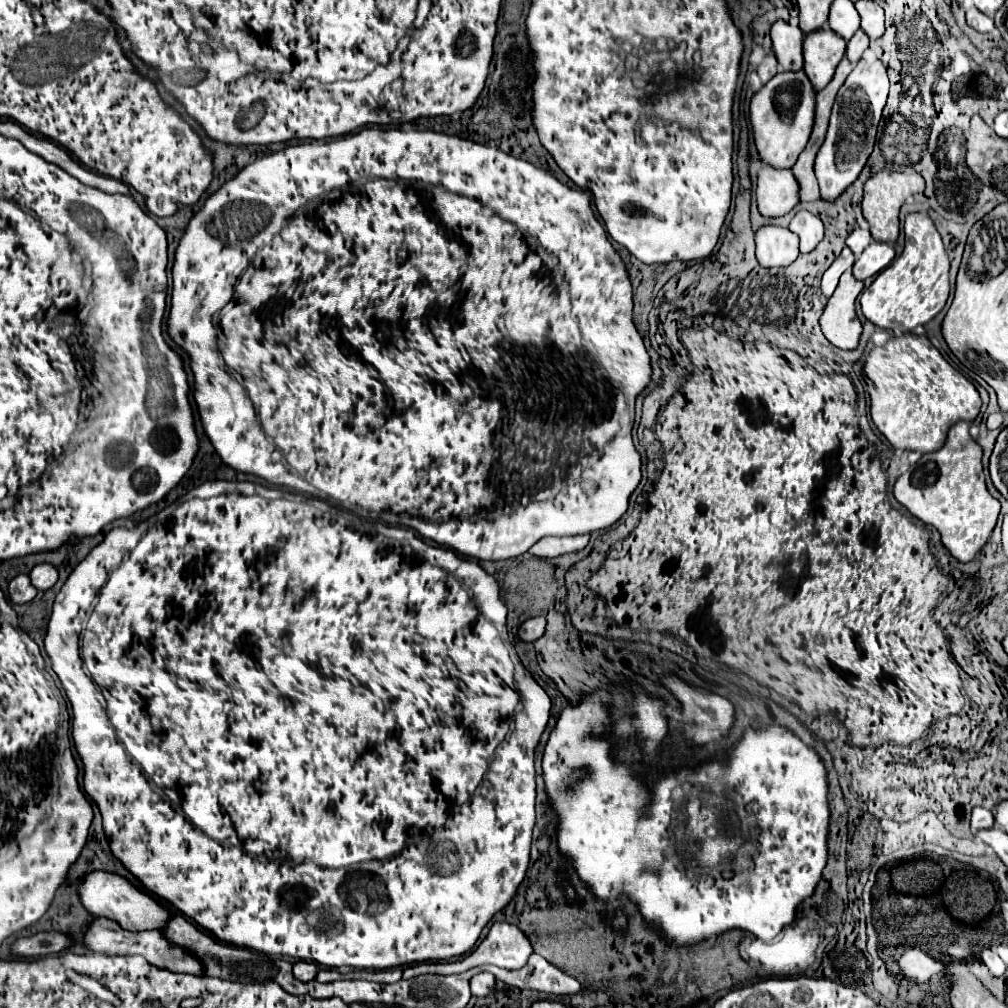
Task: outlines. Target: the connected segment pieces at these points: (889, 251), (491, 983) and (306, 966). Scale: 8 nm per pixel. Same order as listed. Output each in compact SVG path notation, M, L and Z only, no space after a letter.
M873 240L863 250L863 254L855 260L855 264L853 264L853 276L857 280L867 280L867 278L879 274L881 270L885 270L891 264L893 258L895 258L895 250L889 244Z
M481 972L469 980L469 986L471 986L473 996L487 996L495 990L495 978L489 972Z
M295 962L295 964L293 964L293 976L295 976L297 980L309 982L309 980L315 978L315 974L317 974L317 968L315 968L315 964L311 964L311 962Z

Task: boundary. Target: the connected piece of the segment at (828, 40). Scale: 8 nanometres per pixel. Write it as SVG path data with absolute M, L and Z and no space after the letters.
M817 30L817 34L807 34L803 42L803 72L807 74L813 90L823 90L833 74L837 64L845 54L845 42L833 34L833 30Z

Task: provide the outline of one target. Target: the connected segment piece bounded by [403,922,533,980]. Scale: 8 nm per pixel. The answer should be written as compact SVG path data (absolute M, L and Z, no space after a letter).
M495 922L489 930L489 934L485 936L485 940L475 946L469 954L465 954L463 958L459 960L449 960L449 962L421 962L421 964L413 964L413 966L407 966L403 970L403 978L413 978L417 974L443 974L443 976L449 976L449 974L459 974L459 972L465 972L473 966L481 966L481 964L493 964L493 966L499 966L499 968L509 968L509 970L515 970L515 968L521 968L525 966L527 958L531 956L533 952L533 946L529 942L529 938L515 926L515 924L507 924L507 922Z

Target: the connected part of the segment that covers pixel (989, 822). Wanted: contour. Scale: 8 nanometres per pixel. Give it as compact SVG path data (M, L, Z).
M973 808L971 812L971 828L973 830L981 830L981 828L989 828L993 826L993 812L985 810L985 808Z

